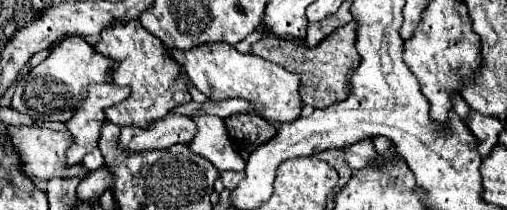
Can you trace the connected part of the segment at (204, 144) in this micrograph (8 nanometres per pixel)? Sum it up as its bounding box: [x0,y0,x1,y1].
[187,114,245,172]

